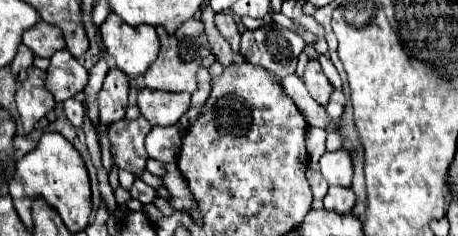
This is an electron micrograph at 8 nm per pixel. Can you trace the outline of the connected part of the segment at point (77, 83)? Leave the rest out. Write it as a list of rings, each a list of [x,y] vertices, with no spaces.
[[[61,49],[51,57],[51,65],[47,69],[45,87],[51,91],[57,103],[73,97],[77,91],[83,91],[87,85],[87,69],[69,55],[69,51]]]

